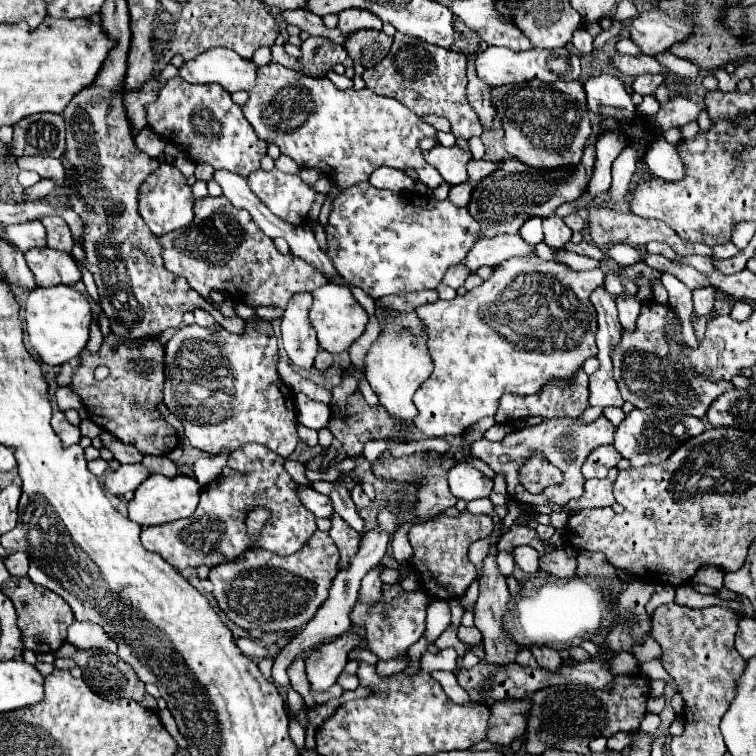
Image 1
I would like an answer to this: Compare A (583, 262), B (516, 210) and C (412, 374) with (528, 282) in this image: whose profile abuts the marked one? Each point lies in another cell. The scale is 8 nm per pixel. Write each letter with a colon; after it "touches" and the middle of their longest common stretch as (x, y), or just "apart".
A: touches (573, 268)
B: apart
C: touches (431, 362)

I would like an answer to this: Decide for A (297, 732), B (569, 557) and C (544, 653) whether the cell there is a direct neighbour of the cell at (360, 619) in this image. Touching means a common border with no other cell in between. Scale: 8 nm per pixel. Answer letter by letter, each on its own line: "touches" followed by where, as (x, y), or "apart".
A: apart
B: apart
C: apart

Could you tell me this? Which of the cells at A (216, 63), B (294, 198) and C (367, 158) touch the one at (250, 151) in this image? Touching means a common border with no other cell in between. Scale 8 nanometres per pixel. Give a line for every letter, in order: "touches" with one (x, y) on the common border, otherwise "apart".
A: touches (205, 83)
B: touches (252, 172)
C: touches (252, 126)

